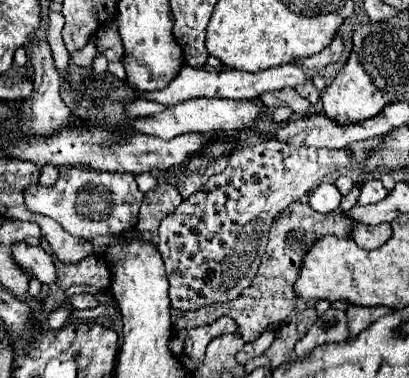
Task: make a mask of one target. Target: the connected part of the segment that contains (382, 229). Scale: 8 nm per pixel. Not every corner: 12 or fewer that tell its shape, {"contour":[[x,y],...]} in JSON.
{"contour":[[390,223],[356,225],[352,239],[362,249],[378,249],[392,237]]}

